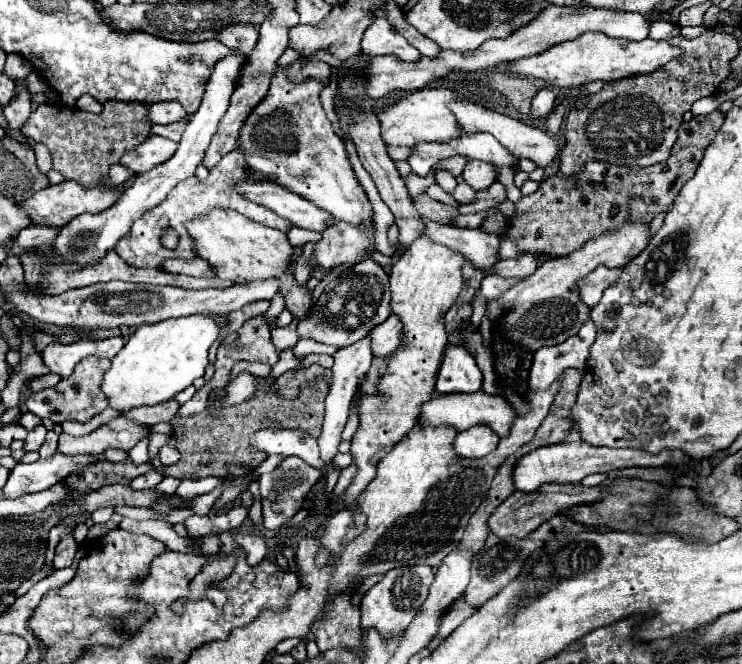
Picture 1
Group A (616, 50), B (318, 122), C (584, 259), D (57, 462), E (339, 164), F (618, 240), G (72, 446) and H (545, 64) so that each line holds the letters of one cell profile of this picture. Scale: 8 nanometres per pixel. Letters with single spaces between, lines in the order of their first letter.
A H
B E
C F
D
G

